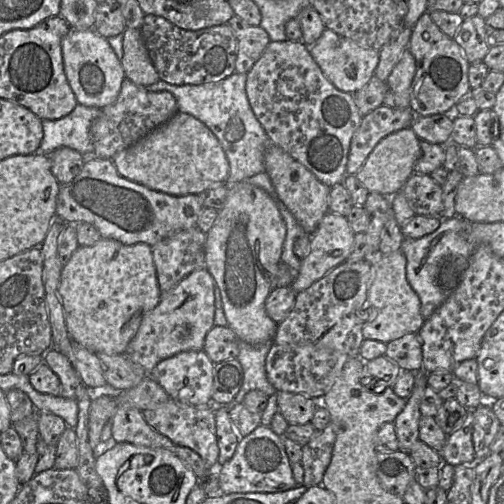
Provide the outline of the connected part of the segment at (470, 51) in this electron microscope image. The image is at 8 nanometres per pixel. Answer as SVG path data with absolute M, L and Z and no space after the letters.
M479 15L464 20L453 39L470 64L483 61L491 48L487 41L485 19Z

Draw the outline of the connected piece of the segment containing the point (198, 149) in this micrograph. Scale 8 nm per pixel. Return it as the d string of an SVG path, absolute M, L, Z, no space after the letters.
M179 111L166 123L118 152L112 162L120 176L173 196L199 195L225 185L230 172L225 152L209 128L194 116Z

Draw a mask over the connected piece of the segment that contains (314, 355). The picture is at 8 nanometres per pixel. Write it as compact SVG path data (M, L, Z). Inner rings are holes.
M372 259L344 262L296 295L292 310L277 325L265 361L267 380L277 392L301 394L320 401L345 363L359 356L363 326L376 317L376 311L367 303L371 277Z

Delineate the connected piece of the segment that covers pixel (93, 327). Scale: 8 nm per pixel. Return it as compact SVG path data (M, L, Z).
M101 238L92 246L79 246L62 267L59 297L69 335L94 353L125 354L143 317L159 304L161 296L152 249L146 243L126 245L114 239Z

